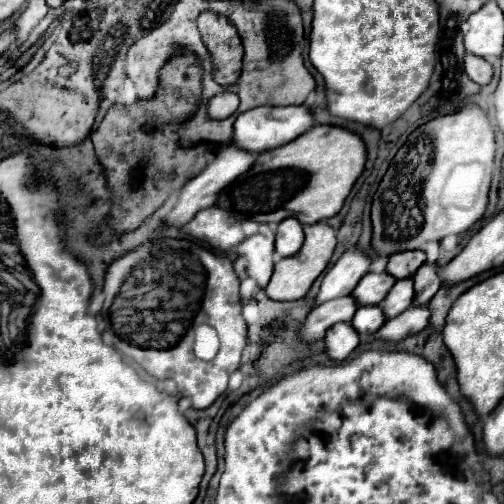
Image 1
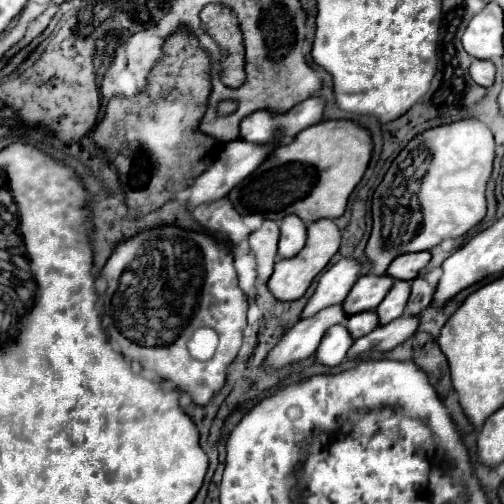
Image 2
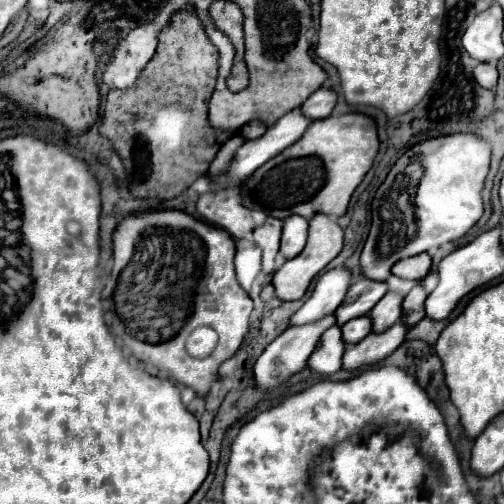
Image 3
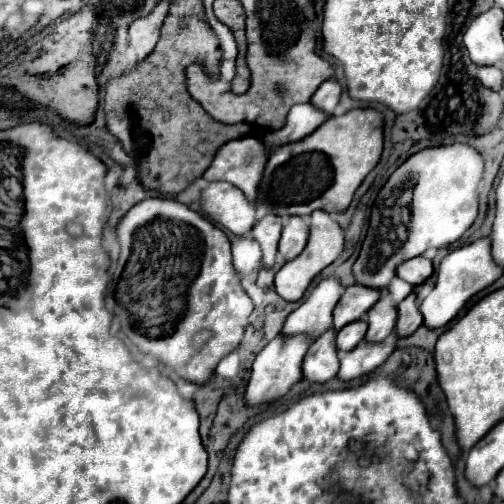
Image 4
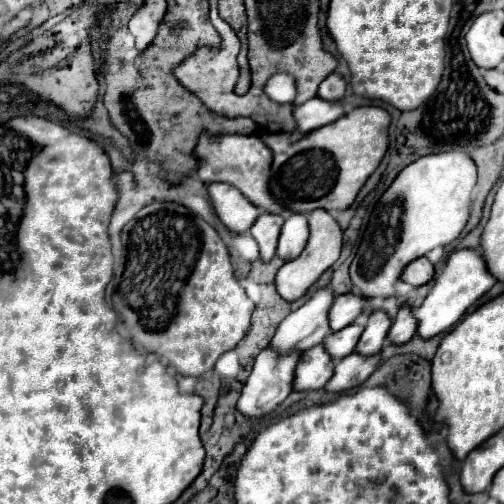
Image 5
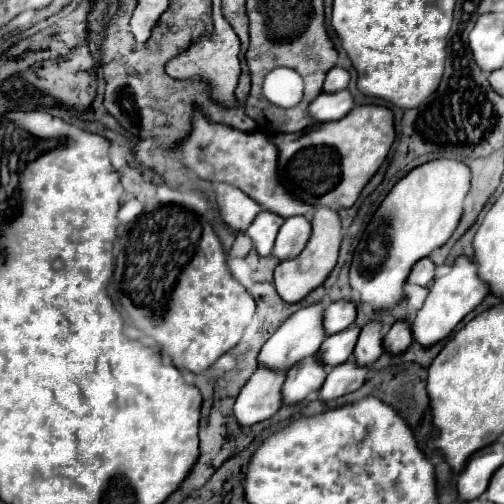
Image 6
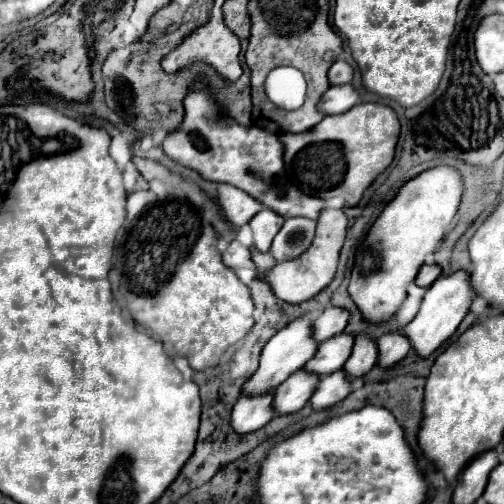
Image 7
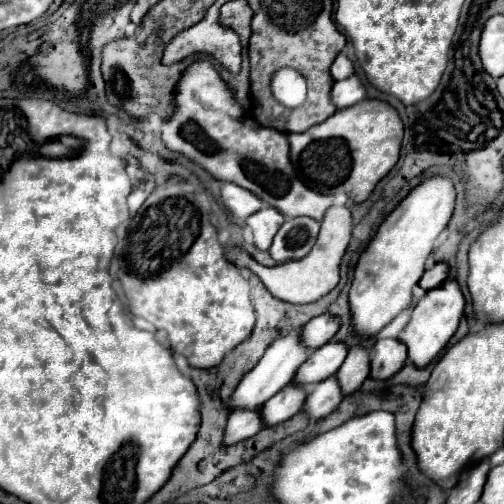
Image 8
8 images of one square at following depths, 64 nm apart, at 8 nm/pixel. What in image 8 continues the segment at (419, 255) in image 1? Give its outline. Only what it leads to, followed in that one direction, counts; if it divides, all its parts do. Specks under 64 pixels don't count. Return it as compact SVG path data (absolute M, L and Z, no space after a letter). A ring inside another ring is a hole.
M438 262L438 264L434 264L430 270L424 272L424 276L420 278L418 284L420 284L424 290L432 290L432 288L436 288L438 284L442 284L442 282L446 280L446 276L448 276L448 266L442 264L442 262Z

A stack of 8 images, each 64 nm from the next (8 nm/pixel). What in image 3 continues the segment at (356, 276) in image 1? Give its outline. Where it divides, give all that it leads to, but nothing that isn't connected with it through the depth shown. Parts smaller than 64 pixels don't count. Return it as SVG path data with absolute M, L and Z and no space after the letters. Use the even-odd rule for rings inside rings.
M338 266L334 270L324 272L318 278L312 296L292 316L290 324L316 322L322 316L334 312L342 304L342 300L344 300L344 296L346 296L346 292L348 292L350 286L352 286L352 272L346 266Z

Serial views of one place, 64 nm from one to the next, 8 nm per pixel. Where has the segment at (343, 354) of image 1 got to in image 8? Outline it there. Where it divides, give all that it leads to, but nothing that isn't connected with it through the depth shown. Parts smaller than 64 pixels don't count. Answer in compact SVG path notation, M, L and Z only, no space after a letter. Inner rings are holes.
M286 384L280 392L276 392L276 396L272 396L262 406L262 416L266 426L290 420L294 414L302 410L306 396L308 396L306 388L292 388L292 384Z

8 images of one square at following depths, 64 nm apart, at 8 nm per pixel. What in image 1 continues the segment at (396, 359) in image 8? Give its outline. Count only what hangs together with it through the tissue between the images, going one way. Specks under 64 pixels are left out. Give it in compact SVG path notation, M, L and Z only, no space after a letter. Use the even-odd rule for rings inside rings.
M436 262L422 264L414 274L414 290L416 290L414 304L428 304L440 286L442 278L438 274L438 264Z

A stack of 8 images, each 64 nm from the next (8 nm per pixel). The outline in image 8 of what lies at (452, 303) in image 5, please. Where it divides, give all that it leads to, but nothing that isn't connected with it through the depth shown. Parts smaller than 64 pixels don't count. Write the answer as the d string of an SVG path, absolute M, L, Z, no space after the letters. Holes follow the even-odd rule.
M444 280L438 288L426 292L426 296L416 304L414 314L406 324L406 328L398 334L398 340L402 340L408 346L408 358L414 362L414 366L424 368L438 356L438 352L454 336L464 316L464 308L466 308L466 298L456 280Z

